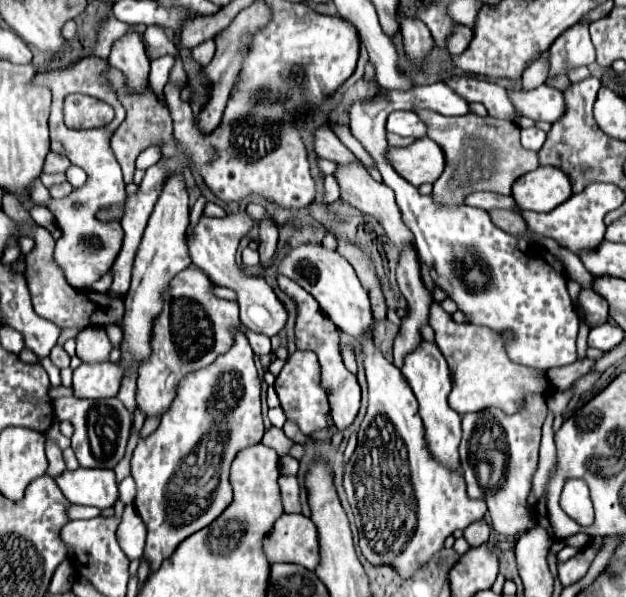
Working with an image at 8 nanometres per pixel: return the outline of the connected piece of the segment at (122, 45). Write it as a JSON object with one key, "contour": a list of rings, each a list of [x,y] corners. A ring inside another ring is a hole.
{"contour":[[[129,31],[121,39],[117,39],[113,43],[109,63],[127,75],[129,87],[143,89],[147,85],[149,59],[145,55],[145,47],[139,33]]]}

